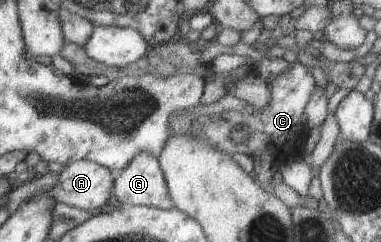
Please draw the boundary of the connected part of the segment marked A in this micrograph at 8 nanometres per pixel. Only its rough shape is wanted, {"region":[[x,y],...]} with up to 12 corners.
{"region":[[89,160],[63,167],[47,194],[94,214],[105,209],[114,172]]}

